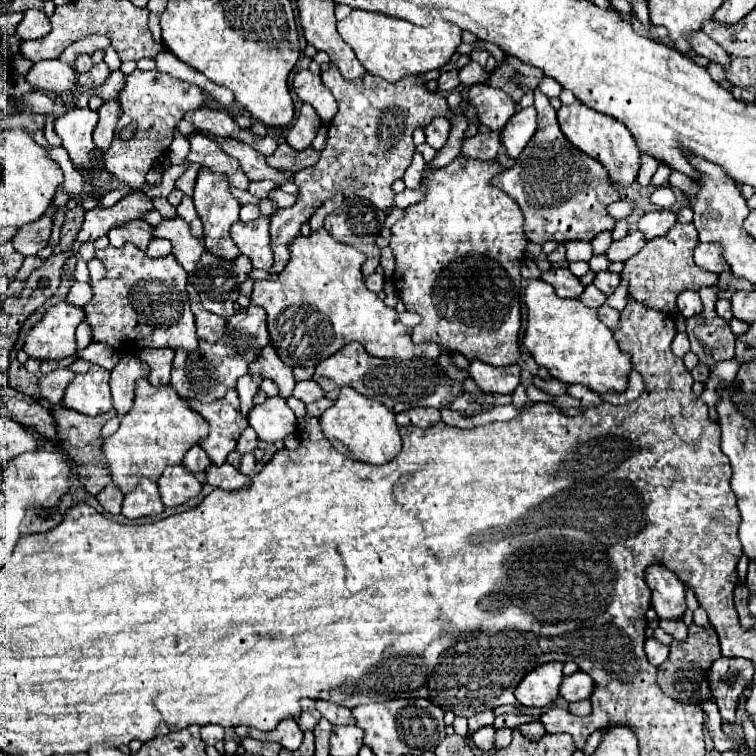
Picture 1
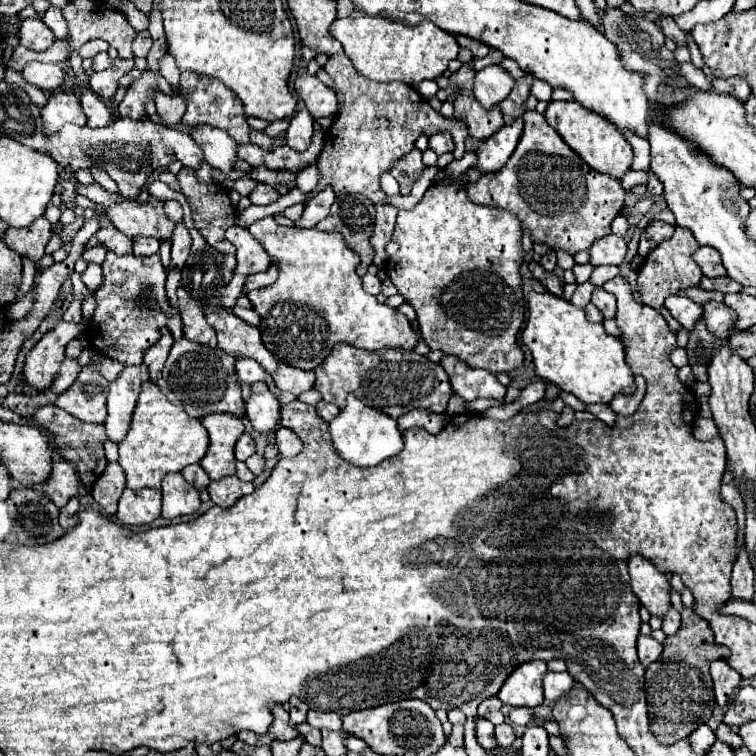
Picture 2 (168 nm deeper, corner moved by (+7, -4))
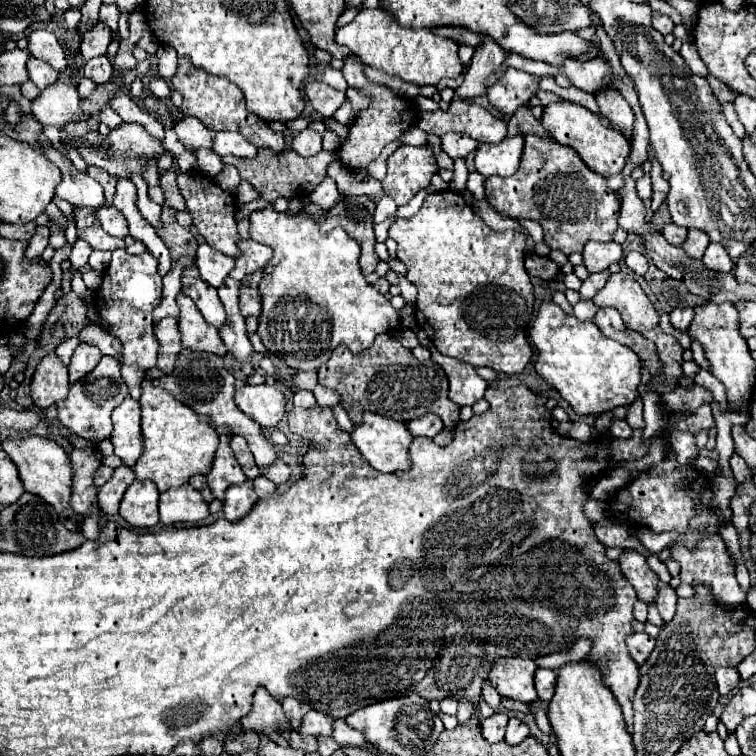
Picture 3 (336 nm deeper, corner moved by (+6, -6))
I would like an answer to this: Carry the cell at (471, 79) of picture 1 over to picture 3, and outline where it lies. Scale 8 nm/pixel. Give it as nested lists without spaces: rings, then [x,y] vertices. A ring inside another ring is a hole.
[[[507,68],[503,76],[487,88],[487,100],[501,116],[511,116],[519,104],[527,104],[529,98],[535,96],[537,88],[537,76]]]

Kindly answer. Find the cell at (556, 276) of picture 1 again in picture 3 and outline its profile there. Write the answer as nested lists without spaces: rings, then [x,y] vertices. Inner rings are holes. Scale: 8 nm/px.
[[[527,256],[525,268],[531,276],[537,276],[541,280],[555,280],[559,274],[559,266],[555,266],[547,256]]]

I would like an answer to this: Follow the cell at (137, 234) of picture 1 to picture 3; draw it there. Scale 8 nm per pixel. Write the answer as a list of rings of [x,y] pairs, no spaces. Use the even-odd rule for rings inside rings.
[[[75,208],[75,224],[77,224],[77,236],[83,238],[93,250],[117,250],[125,248],[123,238],[109,236],[101,224],[97,222],[93,208]]]

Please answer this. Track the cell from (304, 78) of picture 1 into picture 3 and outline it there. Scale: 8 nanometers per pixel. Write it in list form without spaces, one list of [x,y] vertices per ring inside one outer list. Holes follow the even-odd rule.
[[[309,82],[305,86],[305,96],[309,98],[313,110],[317,110],[321,116],[333,116],[335,110],[343,104],[345,100],[345,94],[343,92],[337,92],[335,88],[331,88],[329,84],[325,82]]]

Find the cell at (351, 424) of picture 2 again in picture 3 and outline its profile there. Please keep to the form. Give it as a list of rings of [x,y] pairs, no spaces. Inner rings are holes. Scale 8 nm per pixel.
[[[363,412],[361,424],[355,424],[353,432],[351,432],[351,442],[355,444],[355,448],[379,472],[407,470],[411,466],[409,454],[407,454],[411,440],[413,440],[413,436],[407,432],[407,426],[403,422],[397,422],[393,418],[385,418],[385,416],[373,414],[373,412]]]

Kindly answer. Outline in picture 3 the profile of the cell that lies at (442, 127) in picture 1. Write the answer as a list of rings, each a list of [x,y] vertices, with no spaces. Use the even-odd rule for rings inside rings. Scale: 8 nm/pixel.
[[[445,134],[445,136],[441,136],[441,148],[451,158],[465,158],[469,152],[473,152],[477,148],[477,142],[471,140],[469,136]]]

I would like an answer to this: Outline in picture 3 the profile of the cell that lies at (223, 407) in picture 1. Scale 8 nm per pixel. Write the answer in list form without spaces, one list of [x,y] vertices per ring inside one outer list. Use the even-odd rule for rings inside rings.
[[[229,434],[219,436],[219,448],[215,452],[213,466],[207,474],[207,484],[209,484],[209,488],[211,488],[211,492],[217,500],[223,500],[223,492],[231,484],[241,484],[241,482],[247,480],[241,466],[239,466],[239,462],[235,460],[235,456],[231,452],[229,442],[231,442]]]

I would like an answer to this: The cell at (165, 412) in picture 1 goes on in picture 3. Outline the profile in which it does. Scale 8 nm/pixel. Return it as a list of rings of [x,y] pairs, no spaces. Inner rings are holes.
[[[145,380],[141,386],[141,428],[143,454],[133,466],[137,480],[151,480],[159,492],[185,484],[193,474],[207,474],[217,450],[217,432],[211,424],[199,420],[191,408],[179,404],[167,390]]]

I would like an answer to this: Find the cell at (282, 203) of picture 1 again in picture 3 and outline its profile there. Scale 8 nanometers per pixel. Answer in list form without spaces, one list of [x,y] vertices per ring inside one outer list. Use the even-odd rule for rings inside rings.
[[[245,180],[239,184],[235,196],[237,196],[237,202],[251,202],[251,200],[259,200],[261,198],[259,192],[249,182],[245,182]]]

